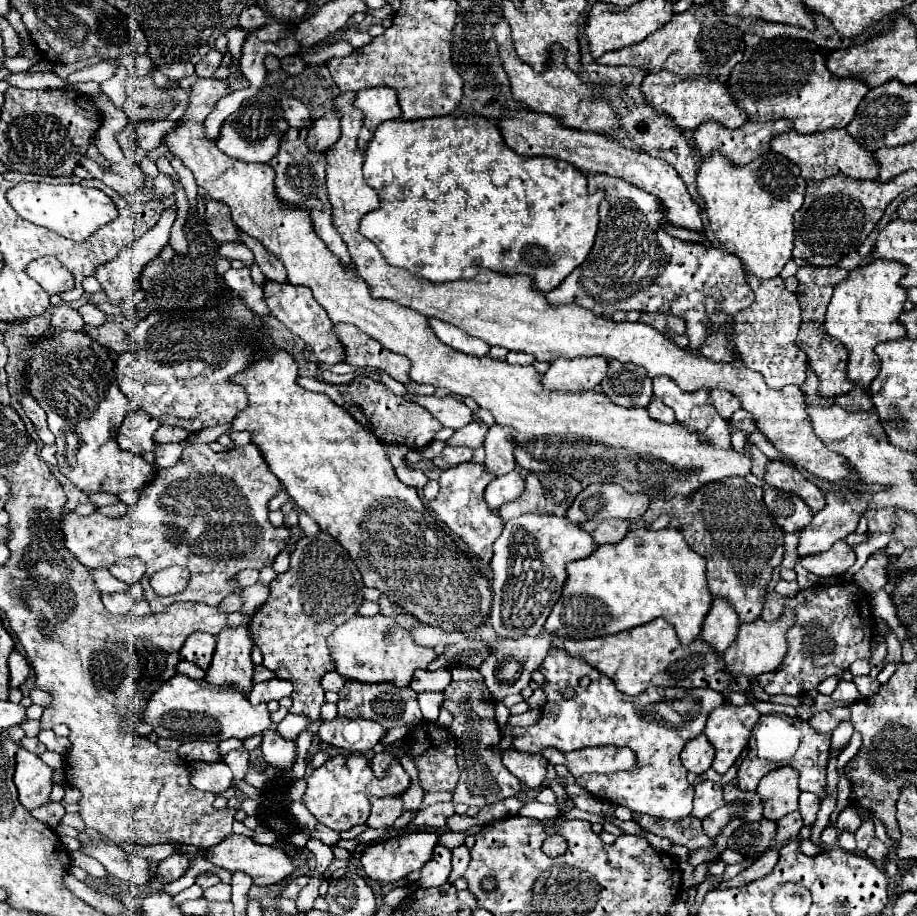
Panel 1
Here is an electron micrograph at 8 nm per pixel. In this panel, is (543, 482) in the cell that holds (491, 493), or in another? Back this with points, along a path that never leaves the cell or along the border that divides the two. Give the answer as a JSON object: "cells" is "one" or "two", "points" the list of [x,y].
{"cells":"two","points":[[497,512],[505,503],[510,503],[511,501],[517,500],[523,494],[525,488],[525,473]]}

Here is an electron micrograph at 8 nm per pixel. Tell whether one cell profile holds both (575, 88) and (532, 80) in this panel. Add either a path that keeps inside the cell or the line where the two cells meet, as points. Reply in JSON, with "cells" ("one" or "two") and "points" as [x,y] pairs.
{"cells":"one","points":[[557,93]]}

